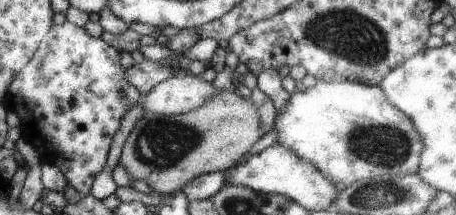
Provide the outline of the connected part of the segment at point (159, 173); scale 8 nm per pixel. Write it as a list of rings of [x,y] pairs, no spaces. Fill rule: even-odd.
[[[222,90],[205,101],[195,110],[178,115],[160,115],[144,112],[135,121],[126,138],[118,164],[123,166],[132,180],[144,180],[153,191],[170,195],[183,188],[196,176],[214,172],[225,172],[235,166],[241,157],[264,136],[261,129],[261,115],[250,98],[243,98],[235,91]]]

